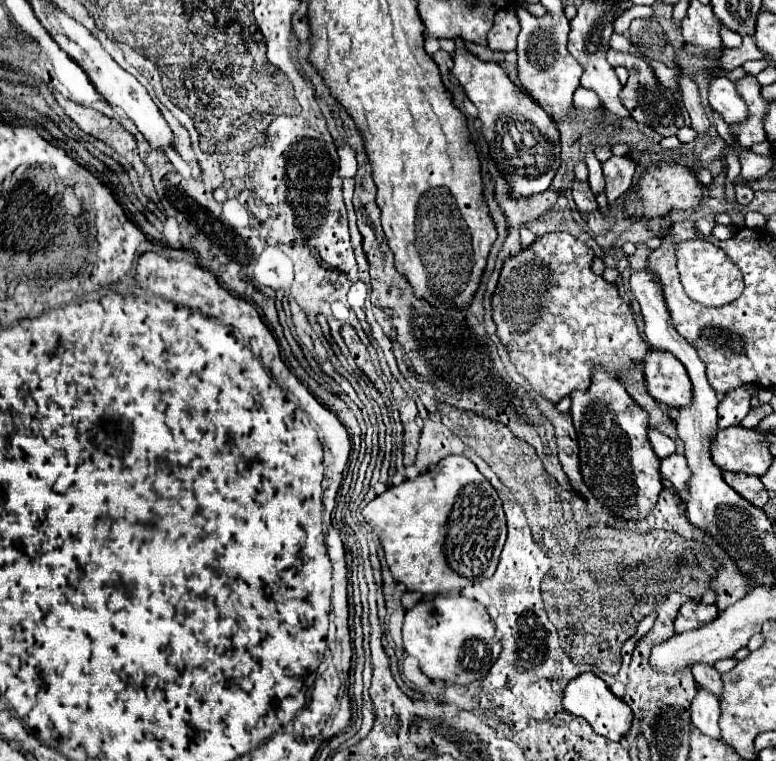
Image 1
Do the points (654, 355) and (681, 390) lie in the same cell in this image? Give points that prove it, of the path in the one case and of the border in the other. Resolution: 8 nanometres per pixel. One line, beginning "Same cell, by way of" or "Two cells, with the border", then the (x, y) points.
Same cell, by way of (667, 361)

